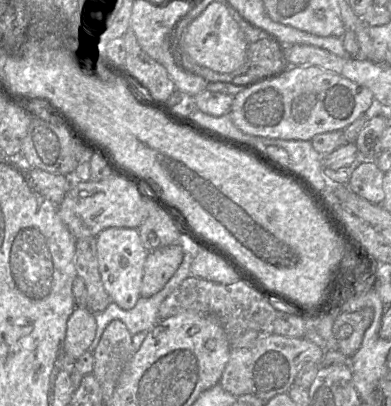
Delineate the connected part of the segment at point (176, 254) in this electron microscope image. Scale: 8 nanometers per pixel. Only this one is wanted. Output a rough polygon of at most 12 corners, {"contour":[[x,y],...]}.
{"contour":[[180,244],[149,251],[140,296],[159,292],[178,269]]}

